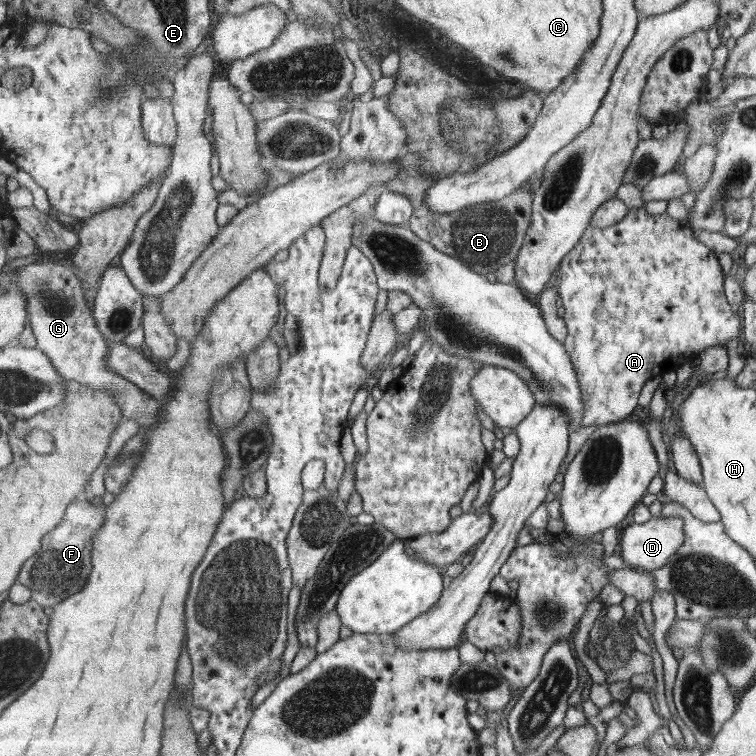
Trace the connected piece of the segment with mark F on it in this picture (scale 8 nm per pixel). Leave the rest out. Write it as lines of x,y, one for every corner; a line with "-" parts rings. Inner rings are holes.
79,497
69,506
62,522
43,537
41,551
23,566
17,579
17,582
23,582
27,588
31,588
32,600
37,600
44,607
53,608
85,588
94,568
93,536
105,524
105,510

